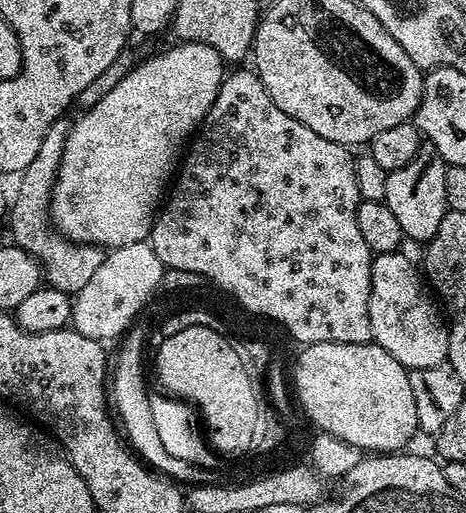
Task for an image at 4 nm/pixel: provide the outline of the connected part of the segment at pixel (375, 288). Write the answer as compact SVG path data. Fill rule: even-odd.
M401 251L374 257L370 268L370 336L373 344L388 351L408 371L436 367L446 361L450 331L443 314L434 310L433 300L424 288L419 266L408 263Z

